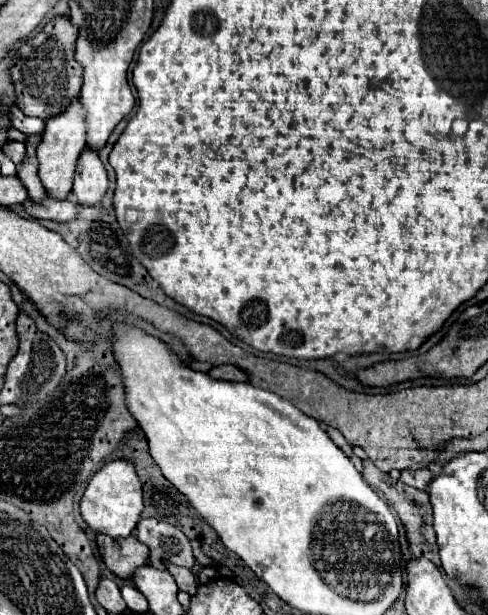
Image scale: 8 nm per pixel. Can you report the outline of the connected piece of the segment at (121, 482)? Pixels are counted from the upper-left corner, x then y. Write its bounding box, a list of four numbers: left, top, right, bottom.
[81,461,143,539]

